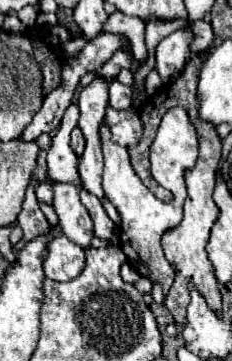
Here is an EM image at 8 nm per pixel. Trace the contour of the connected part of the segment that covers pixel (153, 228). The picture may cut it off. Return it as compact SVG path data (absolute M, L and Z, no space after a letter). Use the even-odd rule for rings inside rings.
M103 124L101 126L101 142L103 142L103 156L105 156L105 170L103 170L103 190L105 196L109 198L109 202L117 208L119 218L121 218L121 248L129 260L129 264L141 274L151 278L153 282L159 282L163 288L163 294L169 292L171 284L173 284L173 268L171 264L165 260L163 256L163 248L161 248L161 236L177 226L183 218L183 202L171 202L165 204L161 200L157 200L147 186L143 186L143 182L139 180L139 176L135 174L131 162L129 162L129 154L127 148L117 146L111 140L109 128Z

